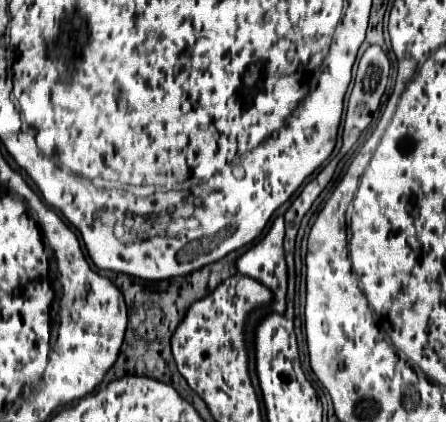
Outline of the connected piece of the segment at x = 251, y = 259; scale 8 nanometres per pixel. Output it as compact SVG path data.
M278 216L268 234L236 260L238 274L250 276L272 290L272 302L268 309L274 312L286 310L286 262L282 240L284 218Z

